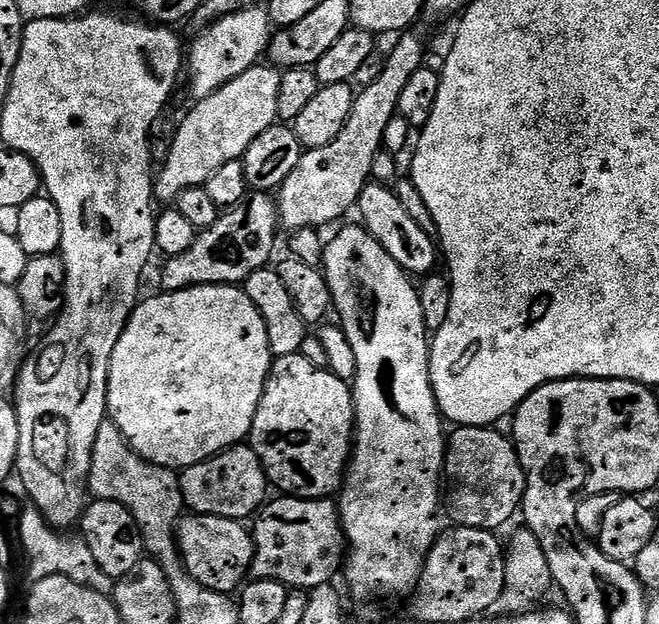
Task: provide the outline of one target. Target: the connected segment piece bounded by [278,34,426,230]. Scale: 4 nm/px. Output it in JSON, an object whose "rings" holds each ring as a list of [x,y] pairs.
{"rings":[[[412,34],[401,35],[397,39],[401,40],[393,46],[392,53],[387,53],[384,56],[382,74],[378,74],[378,78],[374,78],[374,82],[370,82],[370,86],[360,88],[355,93],[350,118],[346,122],[346,126],[342,126],[342,134],[338,134],[338,138],[334,138],[334,142],[330,142],[330,146],[307,149],[301,155],[298,166],[294,166],[294,170],[280,185],[278,189],[278,207],[280,222],[285,229],[288,227],[288,230],[298,228],[320,230],[323,229],[323,224],[334,223],[339,216],[346,215],[351,208],[353,211],[359,205],[362,190],[373,179],[372,167],[374,166],[375,156],[382,151],[386,126],[389,125],[392,118],[398,115],[396,110],[398,98],[401,96],[406,82],[410,82],[414,70],[422,67],[424,62],[426,47],[424,48],[423,42],[418,37],[408,35]]]}

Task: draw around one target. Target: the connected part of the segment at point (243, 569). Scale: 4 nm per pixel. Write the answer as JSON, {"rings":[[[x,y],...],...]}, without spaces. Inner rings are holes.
{"rings":[[[188,514],[179,521],[176,538],[181,560],[184,561],[186,570],[202,586],[206,586],[215,592],[235,593],[249,579],[252,571],[252,559],[256,553],[256,542],[251,531],[244,529],[245,525],[239,520],[230,518],[218,518],[217,516],[198,516]]]}

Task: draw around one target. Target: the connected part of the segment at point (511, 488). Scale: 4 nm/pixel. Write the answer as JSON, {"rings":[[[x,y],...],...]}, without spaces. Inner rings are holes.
{"rings":[[[455,427],[449,433],[445,449],[445,475],[454,476],[454,490],[450,498],[452,522],[457,527],[500,530],[512,516],[519,513],[525,494],[525,472],[517,456],[515,443],[496,431],[493,427]]]}

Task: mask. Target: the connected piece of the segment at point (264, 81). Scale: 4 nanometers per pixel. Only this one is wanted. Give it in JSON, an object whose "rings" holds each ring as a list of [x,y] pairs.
{"rings":[[[261,62],[206,99],[193,103],[188,117],[176,128],[164,169],[159,169],[155,177],[155,199],[175,201],[187,188],[207,185],[208,179],[226,162],[241,159],[250,142],[277,123],[280,77],[275,67]]]}

